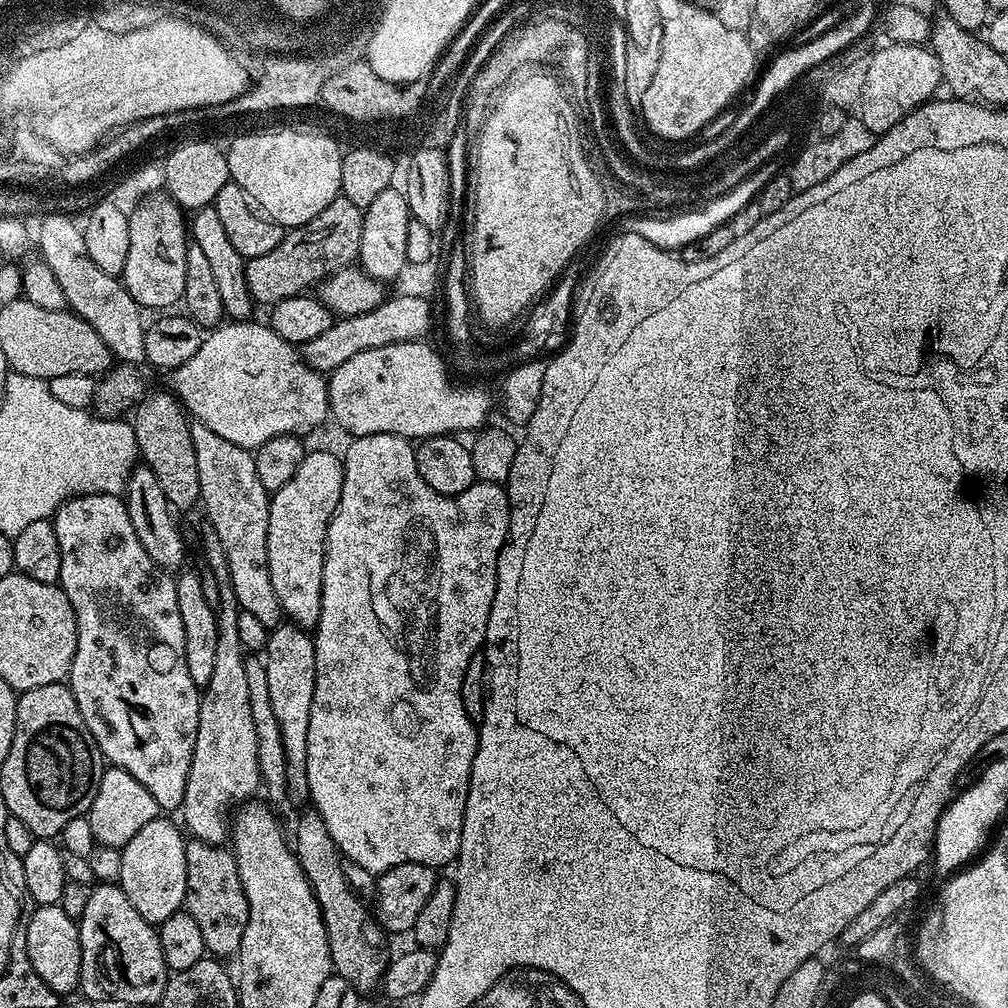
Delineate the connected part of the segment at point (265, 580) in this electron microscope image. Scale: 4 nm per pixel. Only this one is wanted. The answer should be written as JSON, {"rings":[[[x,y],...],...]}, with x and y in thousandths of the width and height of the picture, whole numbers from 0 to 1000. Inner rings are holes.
{"rings":[[[190,421],[188,435],[196,454],[198,500],[206,511],[205,519],[216,530],[220,546],[224,546],[224,562],[228,565],[228,581],[239,607],[252,609],[265,624],[276,622],[283,614],[276,589],[268,577],[268,562],[264,554],[264,530],[268,526],[268,490],[256,478],[254,453],[247,445],[224,438],[212,431],[208,423]]]}

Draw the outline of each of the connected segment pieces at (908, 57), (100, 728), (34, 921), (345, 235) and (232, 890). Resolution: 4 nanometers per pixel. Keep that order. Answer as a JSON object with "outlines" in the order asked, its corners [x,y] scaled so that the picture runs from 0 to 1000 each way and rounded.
{"outlines":[[[[884,43],[881,52],[873,52],[873,56],[869,56],[869,63],[865,63],[865,71],[861,71],[855,125],[866,133],[883,129],[895,117],[899,117],[899,113],[926,98],[934,80],[931,58],[923,47]]],[[[84,488],[78,492],[64,496],[56,505],[55,512],[51,513],[54,530],[58,530],[58,546],[62,546],[62,565],[58,576],[60,584],[69,593],[69,601],[73,601],[75,614],[75,628],[77,637],[73,645],[73,657],[67,666],[66,680],[71,684],[73,696],[77,696],[77,704],[81,704],[81,712],[85,712],[85,720],[89,720],[89,728],[93,728],[93,736],[97,736],[99,746],[110,761],[125,764],[133,768],[145,784],[157,796],[160,804],[167,802],[178,803],[183,797],[185,788],[185,772],[188,768],[188,756],[192,748],[192,736],[196,728],[196,704],[198,703],[199,684],[188,673],[188,665],[185,665],[185,641],[183,640],[183,626],[181,612],[177,610],[177,593],[175,592],[175,577],[162,563],[158,563],[145,550],[141,538],[137,538],[137,530],[133,530],[133,521],[129,519],[129,510],[125,506],[119,492],[110,492],[100,488]]],[[[42,897],[35,904],[28,918],[24,917],[22,921],[30,958],[34,958],[34,966],[38,966],[38,970],[42,970],[42,974],[46,974],[46,978],[50,978],[50,982],[54,982],[57,988],[66,989],[66,984],[74,985],[79,979],[79,918],[59,897]]],[[[334,192],[331,200],[319,208],[319,212],[308,216],[308,220],[300,224],[285,227],[280,240],[276,240],[268,252],[260,252],[243,261],[244,284],[251,299],[263,304],[275,302],[280,300],[280,296],[313,287],[324,274],[346,265],[357,252],[360,219],[361,207],[351,204],[351,200],[340,192]]],[[[193,831],[183,838],[185,843],[185,891],[183,901],[196,915],[200,935],[211,949],[233,949],[238,943],[240,927],[244,927],[246,896],[236,871],[234,850],[225,840],[205,837]]]]}

